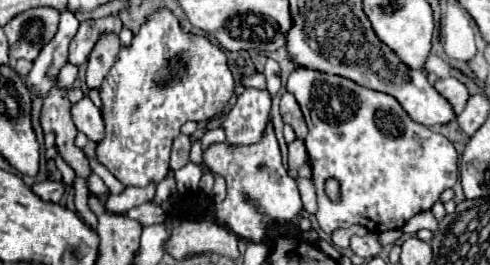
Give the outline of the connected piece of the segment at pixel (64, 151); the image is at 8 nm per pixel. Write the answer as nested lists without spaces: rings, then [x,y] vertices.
[[[52,88],[48,98],[44,100],[42,112],[40,112],[40,124],[44,134],[52,132],[56,134],[56,144],[60,148],[62,158],[74,168],[74,172],[82,178],[90,174],[88,160],[80,148],[74,146],[74,136],[76,136],[76,126],[70,118],[70,102],[68,102],[68,92],[60,88]]]

